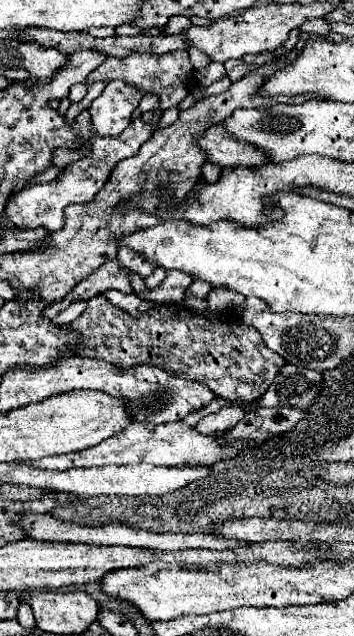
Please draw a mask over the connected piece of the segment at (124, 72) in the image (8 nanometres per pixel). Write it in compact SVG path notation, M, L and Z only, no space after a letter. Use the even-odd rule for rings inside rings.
M186 49L170 51L170 53L164 53L164 55L132 53L132 55L122 57L122 59L106 57L104 63L88 75L86 83L90 85L94 81L114 81L114 79L120 79L120 81L126 81L130 85L136 85L136 87L144 89L146 93L156 93L160 97L160 111L164 111L168 107L178 105L188 95L188 89L194 85L194 71L192 71L192 65L190 65Z

